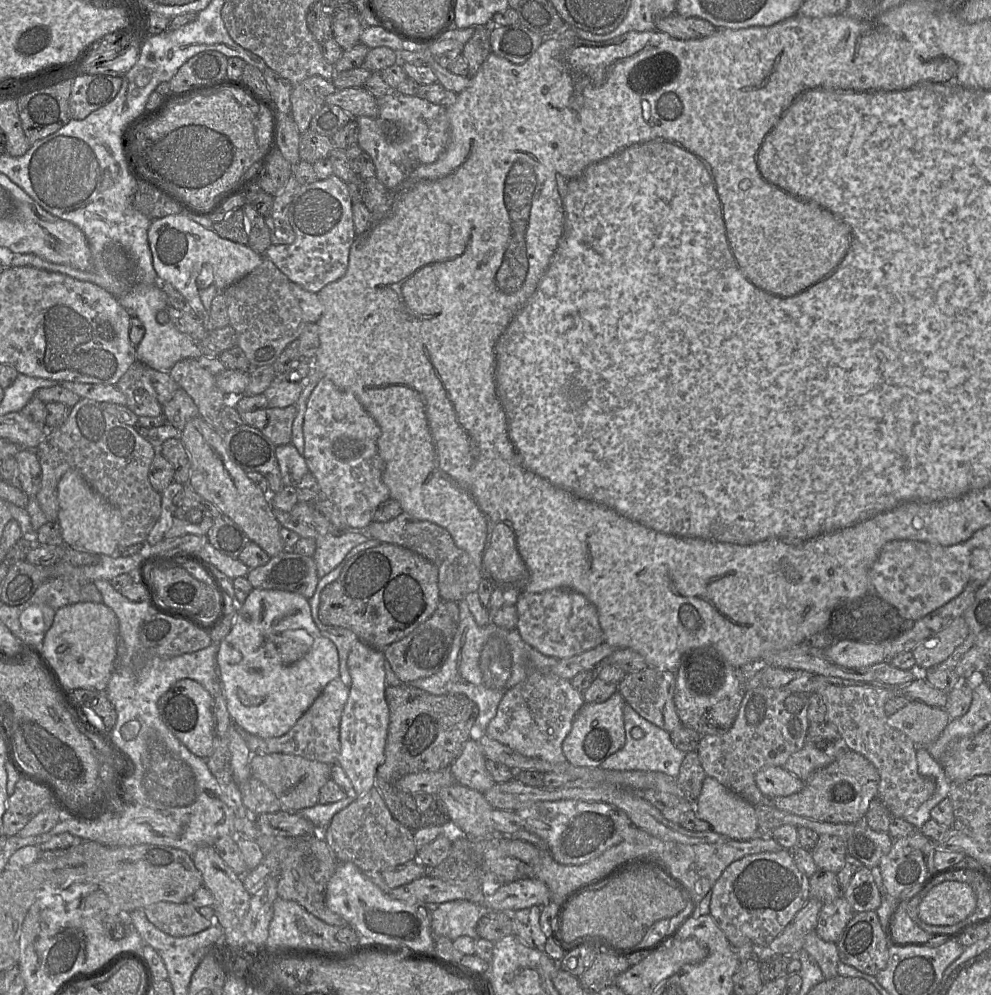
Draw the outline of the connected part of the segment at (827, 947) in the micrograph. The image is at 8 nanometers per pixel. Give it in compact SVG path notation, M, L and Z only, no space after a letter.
M811 931L805 938L803 949L820 967L824 979L832 979L839 975L837 966L840 958L835 943L826 942L815 931Z

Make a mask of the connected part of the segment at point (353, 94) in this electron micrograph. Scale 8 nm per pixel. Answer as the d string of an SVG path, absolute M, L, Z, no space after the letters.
M364 87L336 89L326 97L325 103L341 107L352 117L375 117L378 114L377 99Z

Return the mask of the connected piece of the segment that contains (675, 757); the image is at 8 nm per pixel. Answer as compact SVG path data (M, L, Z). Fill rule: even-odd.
M628 703L624 706L624 725L626 742L622 749L609 756L600 768L611 771L653 771L662 772L677 778L686 752L674 746L670 733L641 717ZM639 727L644 732L644 737L634 739L631 735L633 728Z

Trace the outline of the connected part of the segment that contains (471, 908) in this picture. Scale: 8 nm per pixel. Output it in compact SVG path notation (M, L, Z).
M467 900L444 903L427 903L432 912L431 930L436 936L445 936L452 941L460 936L478 939L476 927L479 919L490 909Z

